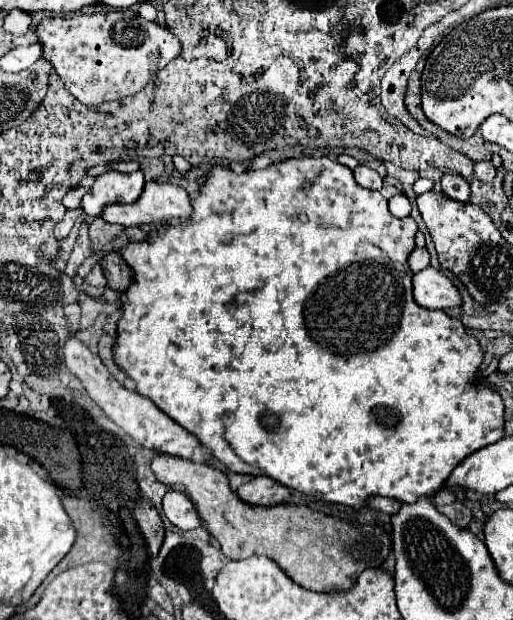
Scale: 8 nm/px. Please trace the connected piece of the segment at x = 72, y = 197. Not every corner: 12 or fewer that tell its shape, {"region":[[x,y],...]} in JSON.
{"region":[[72,187],[64,197],[66,209],[80,209],[84,187]]}

